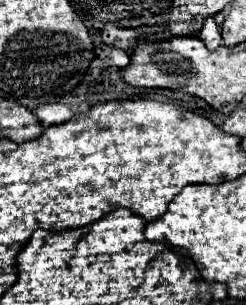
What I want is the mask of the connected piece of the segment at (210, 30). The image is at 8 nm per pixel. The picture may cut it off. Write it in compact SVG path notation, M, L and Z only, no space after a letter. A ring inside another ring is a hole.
M209 17L199 33L199 39L207 45L207 49L217 49L223 45L223 39L221 39L221 31L217 27L217 23L213 21L213 17Z

